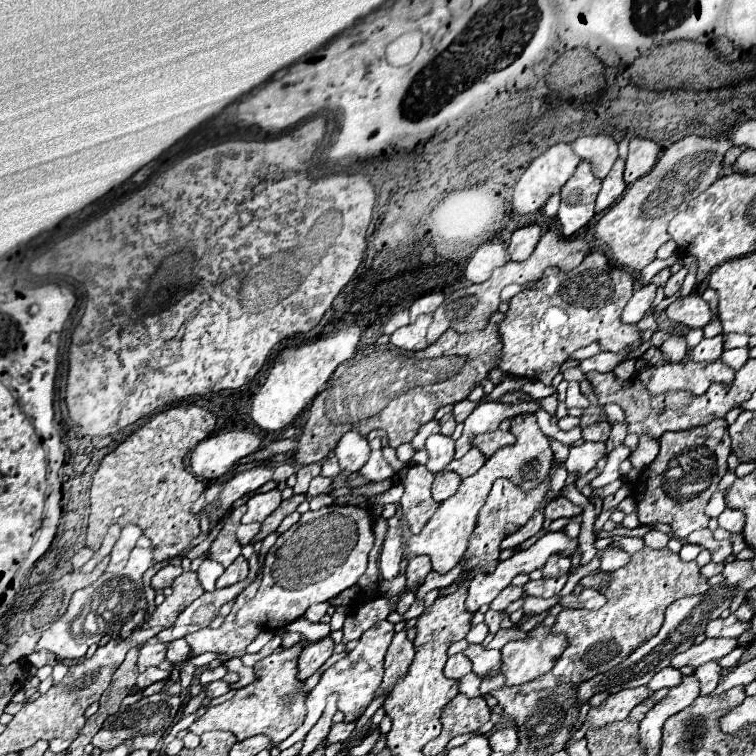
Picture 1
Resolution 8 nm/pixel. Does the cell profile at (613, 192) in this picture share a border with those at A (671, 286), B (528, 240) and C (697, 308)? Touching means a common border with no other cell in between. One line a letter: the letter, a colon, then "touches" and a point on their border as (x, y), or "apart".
A: apart
B: apart
C: apart

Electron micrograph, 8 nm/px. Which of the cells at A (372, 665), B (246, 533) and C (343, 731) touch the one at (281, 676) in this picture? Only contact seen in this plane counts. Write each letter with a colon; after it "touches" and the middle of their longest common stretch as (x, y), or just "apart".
A: touches (300, 725)
B: apart
C: apart

